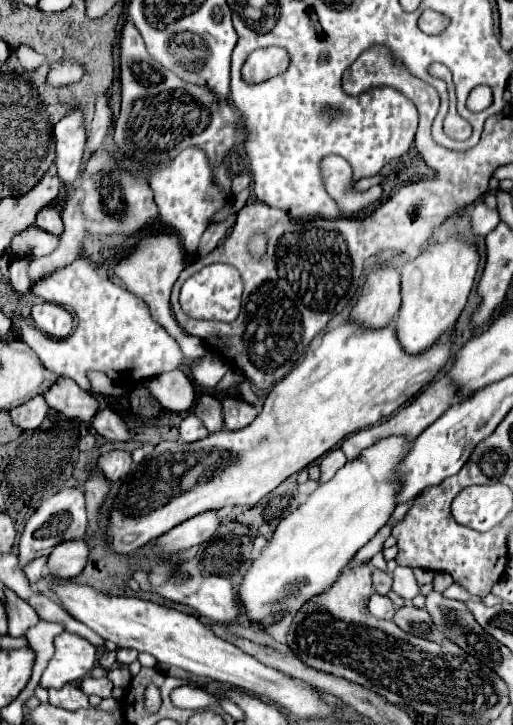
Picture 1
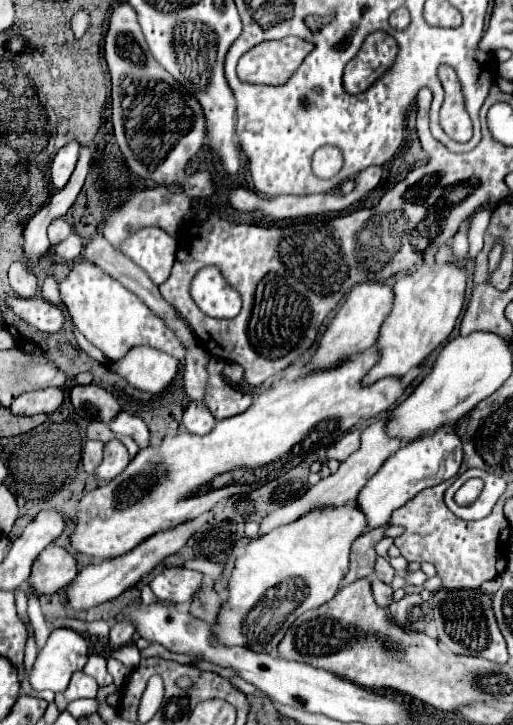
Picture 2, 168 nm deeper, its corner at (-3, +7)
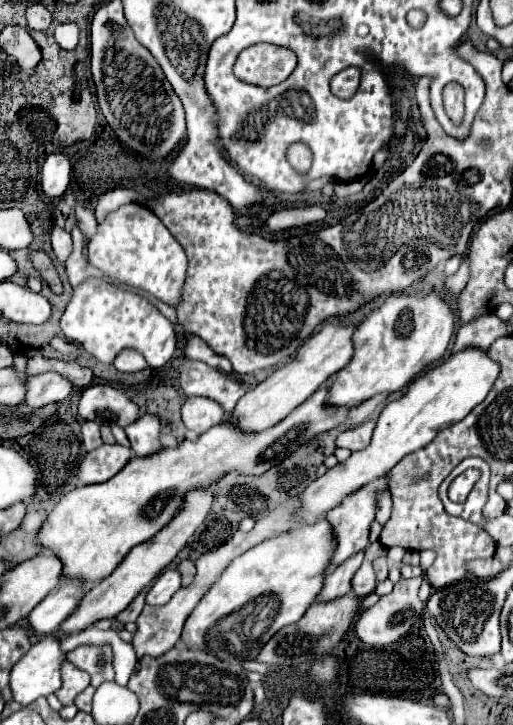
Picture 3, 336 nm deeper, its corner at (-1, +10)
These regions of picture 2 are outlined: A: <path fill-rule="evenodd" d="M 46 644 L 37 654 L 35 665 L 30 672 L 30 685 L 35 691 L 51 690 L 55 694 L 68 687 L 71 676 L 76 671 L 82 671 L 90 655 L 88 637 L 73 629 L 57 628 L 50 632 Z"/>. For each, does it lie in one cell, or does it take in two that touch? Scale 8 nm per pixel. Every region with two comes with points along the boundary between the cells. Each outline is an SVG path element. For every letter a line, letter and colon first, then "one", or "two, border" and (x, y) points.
A: one

